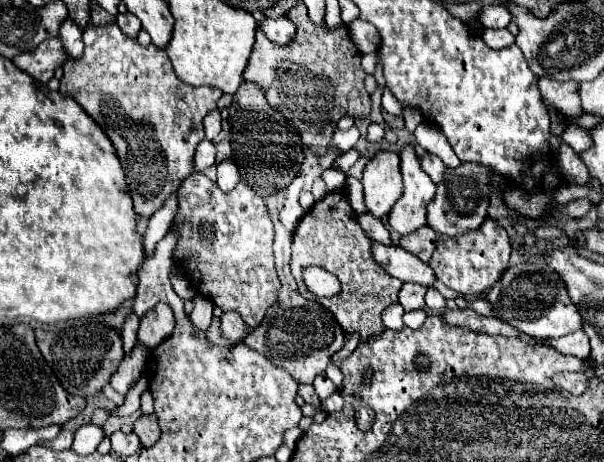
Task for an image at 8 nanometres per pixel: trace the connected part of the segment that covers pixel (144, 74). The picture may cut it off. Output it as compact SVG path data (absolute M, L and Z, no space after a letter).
M117 24L85 28L83 44L83 56L63 64L59 92L81 104L81 108L101 126L105 136L109 136L125 170L125 180L133 198L133 210L143 218L151 218L193 172L195 148L205 138L201 120L205 114L217 108L217 100L223 96L223 92L213 86L189 86L181 82L173 74L173 66L163 50L155 48L153 44L147 48L141 46L137 40L125 36Z

